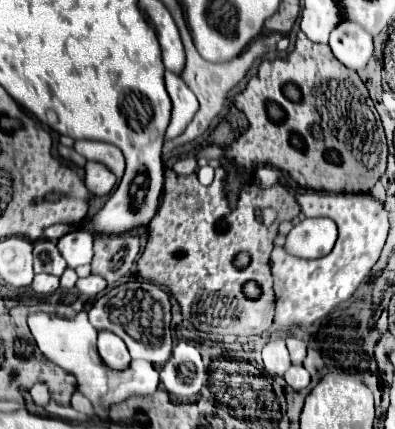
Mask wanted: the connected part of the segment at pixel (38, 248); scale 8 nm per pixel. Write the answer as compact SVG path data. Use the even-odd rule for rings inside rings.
M36 240L34 242L34 272L46 272L60 276L66 270L64 258L58 254L58 248L50 240Z

